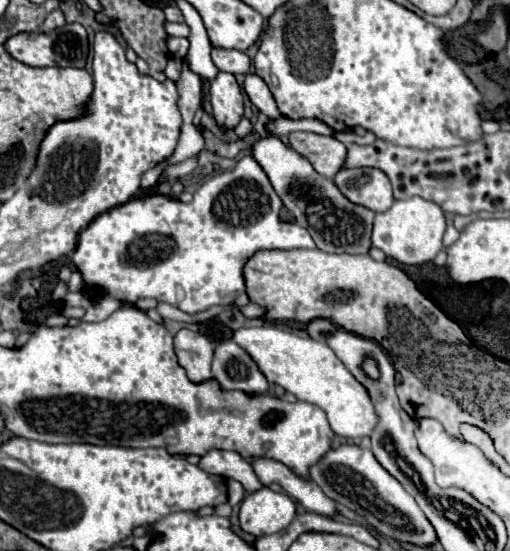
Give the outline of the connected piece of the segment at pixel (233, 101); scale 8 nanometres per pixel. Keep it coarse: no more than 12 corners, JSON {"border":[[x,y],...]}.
{"border":[[234,74],[210,82],[214,118],[234,130],[244,116],[242,90]]}

